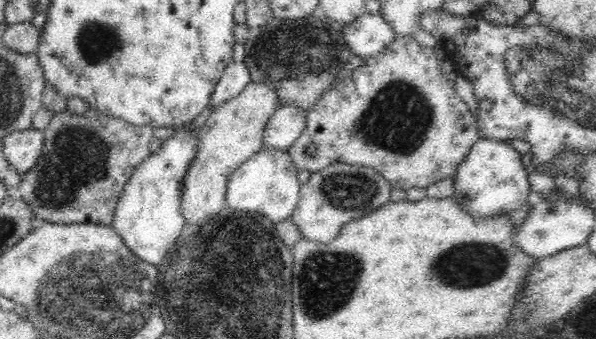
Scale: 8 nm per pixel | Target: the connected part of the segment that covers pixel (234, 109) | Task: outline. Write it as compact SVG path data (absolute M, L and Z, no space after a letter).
M251 81L235 98L213 109L198 132L196 155L182 180L180 209L187 226L201 224L226 207L229 175L243 162L263 150L263 129L279 106L274 89Z

